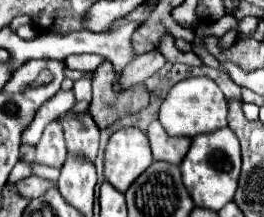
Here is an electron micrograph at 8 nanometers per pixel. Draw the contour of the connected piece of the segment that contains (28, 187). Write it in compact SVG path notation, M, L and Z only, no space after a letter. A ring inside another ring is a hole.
M32 175L32 177L28 177L28 179L18 181L16 187L18 187L18 191L20 191L22 197L26 197L26 199L34 199L34 197L44 195L48 189L56 187L56 183L54 183L54 181L48 181L48 179L44 179L44 177L36 177L36 175Z

